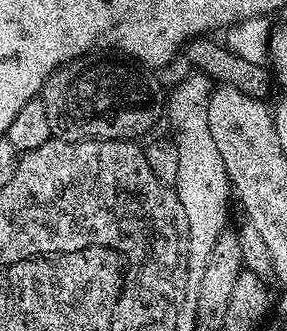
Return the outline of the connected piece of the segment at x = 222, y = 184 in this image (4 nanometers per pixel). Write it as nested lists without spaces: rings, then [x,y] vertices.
[[[190,74],[174,88],[174,93],[169,93],[164,104],[164,112],[170,116],[170,124],[174,127],[172,143],[178,149],[180,158],[180,174],[177,175],[176,191],[180,198],[180,206],[184,206],[184,215],[188,217],[188,242],[190,243],[190,278],[189,283],[197,286],[200,278],[204,278],[204,270],[212,250],[216,250],[216,242],[227,231],[226,215],[230,212],[232,204],[232,189],[230,179],[224,170],[224,158],[220,158],[220,150],[216,150],[216,142],[212,142],[212,130],[208,130],[208,102],[212,91],[212,81],[203,74]]]

